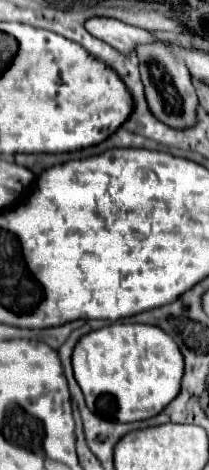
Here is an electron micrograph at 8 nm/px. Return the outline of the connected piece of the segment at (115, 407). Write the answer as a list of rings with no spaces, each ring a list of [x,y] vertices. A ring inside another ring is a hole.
[[[113,323],[81,337],[73,351],[73,371],[87,407],[105,421],[133,423],[159,415],[179,395],[183,367],[173,337],[155,325]]]

